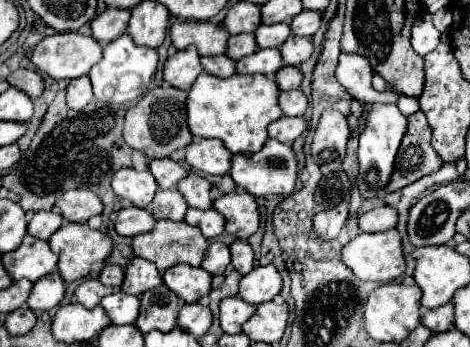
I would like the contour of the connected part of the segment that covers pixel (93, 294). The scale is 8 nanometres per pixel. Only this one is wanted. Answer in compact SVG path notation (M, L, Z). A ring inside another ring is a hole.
M86 279L84 283L80 283L80 285L78 285L78 289L74 291L74 295L76 295L78 303L82 303L82 305L84 305L84 307L88 307L88 309L92 309L92 307L100 305L102 297L110 295L112 291L114 291L112 287L102 285L98 279Z

